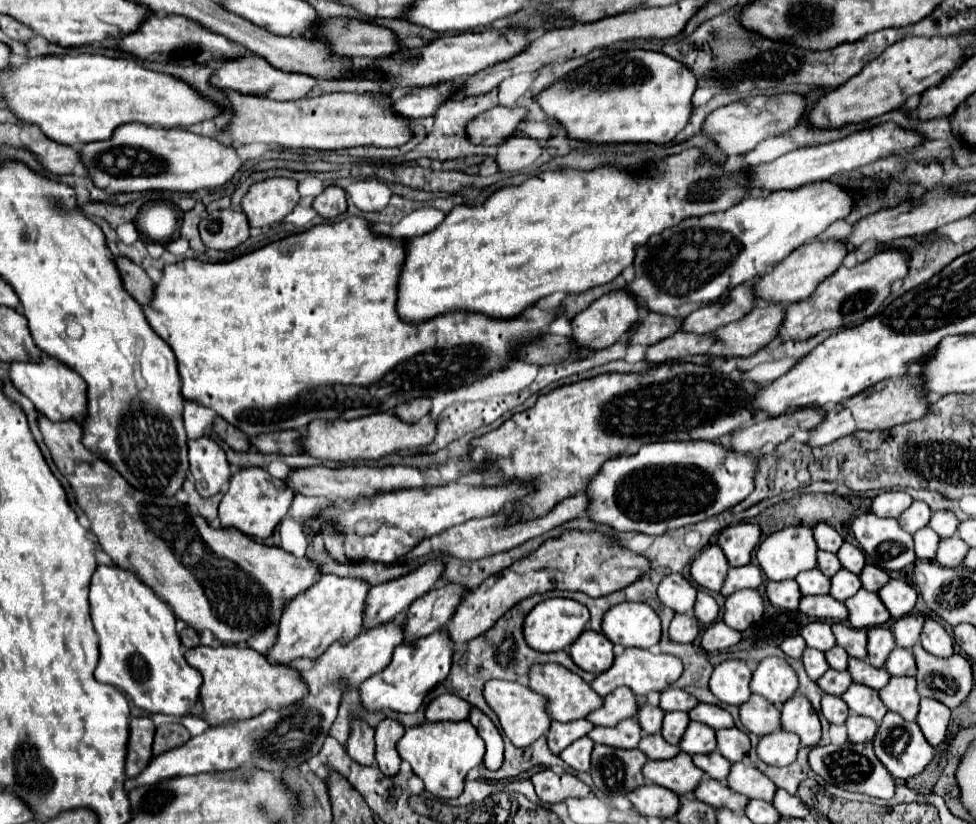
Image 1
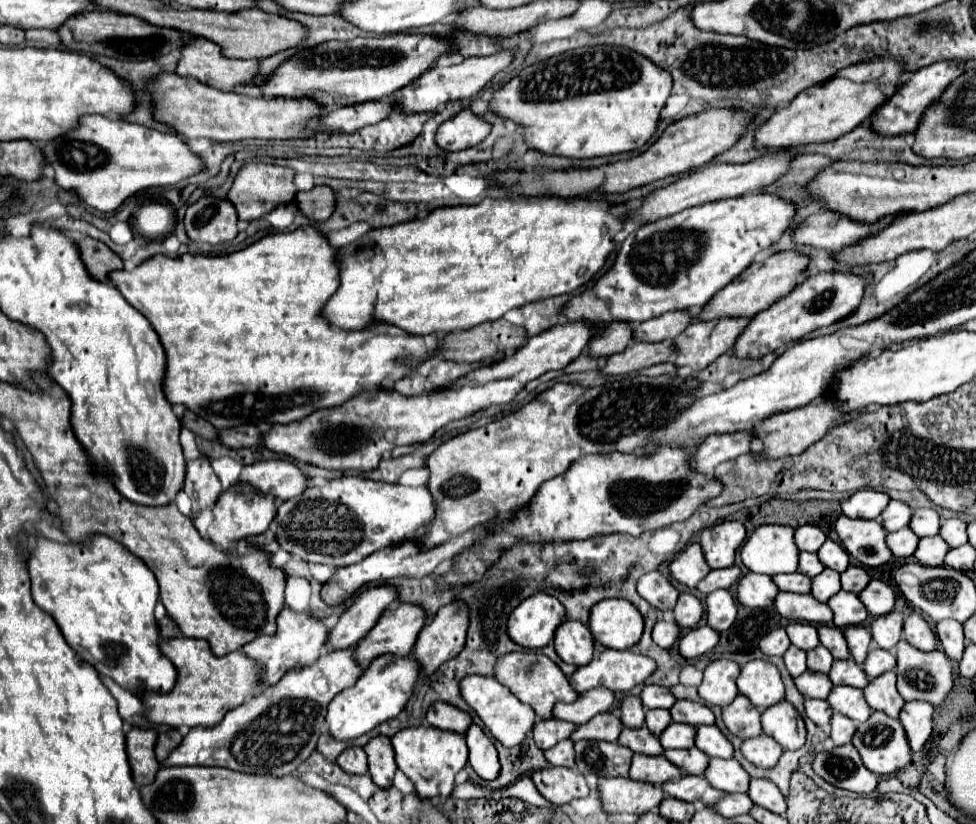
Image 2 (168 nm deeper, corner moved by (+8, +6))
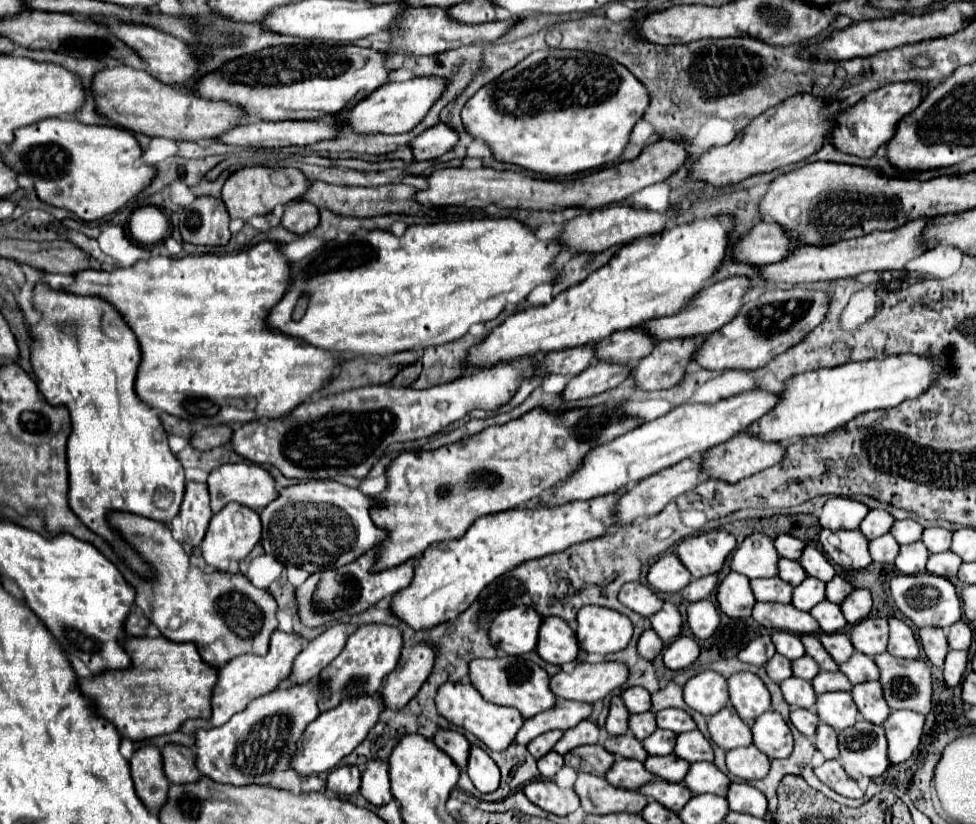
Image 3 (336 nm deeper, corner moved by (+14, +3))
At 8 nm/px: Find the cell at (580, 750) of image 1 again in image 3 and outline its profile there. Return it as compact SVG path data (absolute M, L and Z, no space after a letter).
M550 751L550 755L544 755L542 759L538 759L538 771L544 779L554 779L554 775L560 771L562 765L564 765L564 759L556 751Z

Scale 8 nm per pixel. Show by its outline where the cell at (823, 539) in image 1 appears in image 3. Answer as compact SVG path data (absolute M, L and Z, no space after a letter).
M778 535L774 539L774 547L778 551L780 557L786 557L786 559L798 559L798 555L802 553L802 547L804 543L792 535Z

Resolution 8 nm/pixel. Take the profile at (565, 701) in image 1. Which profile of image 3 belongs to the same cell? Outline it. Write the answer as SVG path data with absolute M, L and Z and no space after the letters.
M496 657L496 659L472 659L468 663L470 683L472 687L494 705L508 705L522 713L524 719L534 717L550 707L554 707L556 699L548 691L548 675L542 667L530 661L522 661L522 657Z

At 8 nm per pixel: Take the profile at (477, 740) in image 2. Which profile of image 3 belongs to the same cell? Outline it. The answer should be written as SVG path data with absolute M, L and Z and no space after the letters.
M472 747L470 749L470 759L468 759L468 767L466 767L474 787L480 793L492 793L498 789L500 785L500 771L498 765L494 763L494 759L490 759L490 755L480 749L480 747Z

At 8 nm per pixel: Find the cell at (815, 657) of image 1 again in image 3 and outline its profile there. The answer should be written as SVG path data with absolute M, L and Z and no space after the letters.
M776 653L770 661L766 661L764 669L766 669L768 677L770 677L774 683L782 683L784 679L792 677L792 675L790 675L790 661L786 661L786 657L784 657L784 655L778 655L778 653Z

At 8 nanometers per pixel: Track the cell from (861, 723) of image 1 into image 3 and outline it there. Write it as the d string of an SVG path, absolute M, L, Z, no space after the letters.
M824 723L818 725L814 747L826 757L826 759L838 759L838 733L832 727L826 727Z

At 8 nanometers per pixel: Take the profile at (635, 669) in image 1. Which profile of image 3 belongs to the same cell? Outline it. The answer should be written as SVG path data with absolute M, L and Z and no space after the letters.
M578 663L572 673L560 671L550 677L550 691L560 699L596 703L614 689L622 687L626 679L628 671L622 663Z

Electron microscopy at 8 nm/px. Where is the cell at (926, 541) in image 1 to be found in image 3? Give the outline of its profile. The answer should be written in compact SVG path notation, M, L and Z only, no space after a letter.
M890 533L870 541L868 545L868 551L870 551L870 557L872 561L876 563L892 563L894 561L894 555L898 555L898 543L894 543L894 537Z

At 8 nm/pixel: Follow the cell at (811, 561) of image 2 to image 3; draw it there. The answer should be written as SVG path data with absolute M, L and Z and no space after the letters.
M778 559L778 577L780 577L784 583L796 587L796 585L800 585L800 583L806 579L806 573L802 571L802 567L800 567L798 561Z

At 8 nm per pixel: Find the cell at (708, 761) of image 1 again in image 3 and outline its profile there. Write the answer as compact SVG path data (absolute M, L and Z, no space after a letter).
M676 755L648 757L644 761L644 769L646 771L650 771L658 779L664 779L664 781L670 781L670 783L682 781L686 777L686 769L688 767L690 767L690 763L686 763L684 759L676 759Z

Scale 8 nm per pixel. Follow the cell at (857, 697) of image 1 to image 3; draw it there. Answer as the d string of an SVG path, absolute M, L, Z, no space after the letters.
M822 693L816 699L816 713L822 723L836 731L842 731L856 723L858 709L854 707L850 693Z

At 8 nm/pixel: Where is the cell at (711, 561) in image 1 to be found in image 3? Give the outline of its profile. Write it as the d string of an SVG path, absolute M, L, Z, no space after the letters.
M668 553L650 565L646 579L654 591L678 593L690 583L690 573L686 573L686 567L674 553Z

